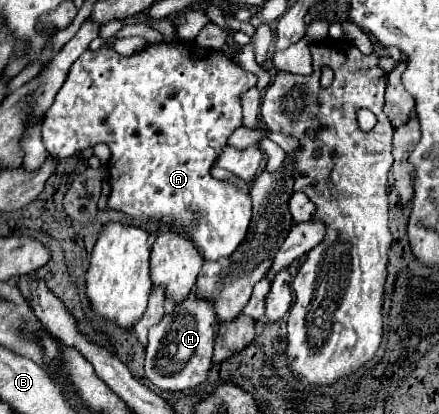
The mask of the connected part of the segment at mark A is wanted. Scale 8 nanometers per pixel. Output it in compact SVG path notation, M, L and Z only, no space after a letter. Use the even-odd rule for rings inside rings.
M160 41L128 57L104 45L98 51L86 51L70 67L68 79L42 121L42 143L46 151L58 159L106 143L112 151L108 161L112 185L108 207L128 213L134 219L154 219L162 225L170 225L188 235L204 259L216 261L232 255L244 241L252 217L252 201L248 193L234 183L214 179L210 167L228 137L242 127L240 95L256 83L258 77L240 67L230 55L198 49L194 41Z

